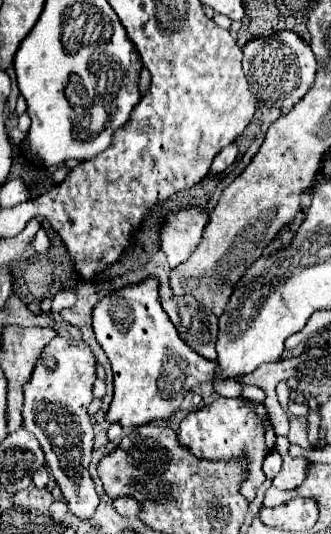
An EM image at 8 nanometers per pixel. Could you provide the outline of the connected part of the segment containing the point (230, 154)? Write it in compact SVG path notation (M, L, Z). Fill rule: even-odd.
M232 143L228 147L224 147L216 157L214 157L214 163L212 163L212 173L222 173L226 171L234 161L236 161L236 155L238 155L238 147Z

